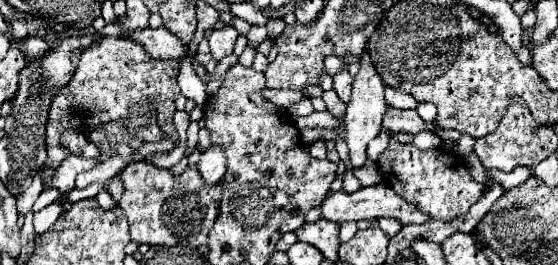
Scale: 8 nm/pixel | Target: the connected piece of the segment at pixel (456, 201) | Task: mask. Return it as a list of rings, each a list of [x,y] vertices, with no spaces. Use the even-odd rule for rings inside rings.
[[[389,141],[387,149],[379,155],[377,165],[381,167],[383,179],[389,183],[389,187],[395,189],[395,193],[405,197],[405,201],[413,203],[431,219],[439,221],[453,221],[459,215],[467,213],[469,207],[481,199],[481,193],[485,189],[481,183],[473,181],[463,157],[453,151],[445,153],[439,147],[421,151],[411,143]]]

